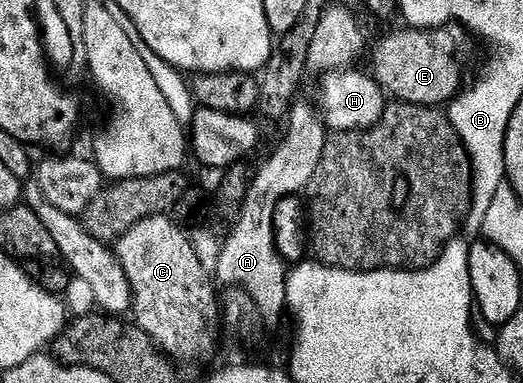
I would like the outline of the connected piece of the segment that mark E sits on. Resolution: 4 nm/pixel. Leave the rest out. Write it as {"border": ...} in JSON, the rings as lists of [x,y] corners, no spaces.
{"border":[[[459,25],[403,30],[386,36],[376,48],[371,48],[372,78],[393,100],[401,103],[435,108],[451,103],[466,83],[464,58],[473,42],[469,32]]]}

